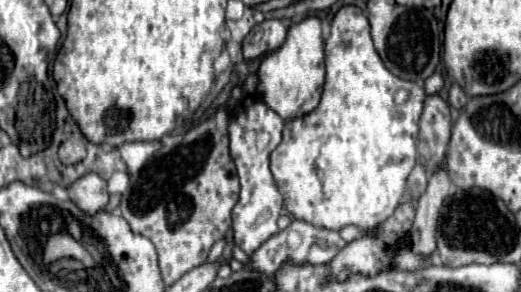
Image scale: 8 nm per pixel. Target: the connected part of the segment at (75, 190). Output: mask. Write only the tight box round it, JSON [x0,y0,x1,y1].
[70,174,108,214]

